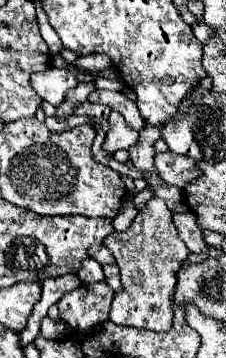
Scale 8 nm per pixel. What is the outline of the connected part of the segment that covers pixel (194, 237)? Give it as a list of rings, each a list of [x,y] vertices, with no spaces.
[[[190,209],[172,213],[172,223],[174,223],[176,229],[178,229],[178,237],[184,241],[184,245],[186,245],[192,253],[200,253],[200,251],[206,251],[206,249],[208,249],[208,245],[206,245],[204,239],[202,239],[202,231],[198,229],[196,215],[192,215]]]

